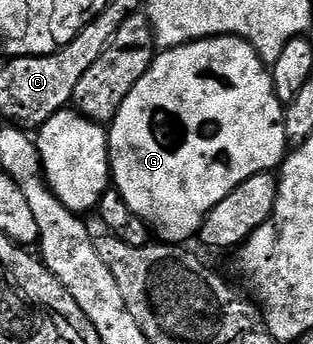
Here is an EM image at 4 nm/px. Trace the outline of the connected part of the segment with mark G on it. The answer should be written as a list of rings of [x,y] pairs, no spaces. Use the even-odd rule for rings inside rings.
[[[220,35],[217,37],[204,37],[202,41],[190,41],[188,45],[179,45],[176,49],[163,49],[152,61],[149,71],[141,75],[137,87],[129,91],[125,103],[117,111],[114,121],[109,125],[109,148],[111,150],[111,175],[114,188],[134,213],[147,222],[152,230],[159,233],[164,242],[187,243],[187,240],[198,234],[201,223],[225,195],[229,195],[245,179],[249,179],[258,173],[270,173],[278,170],[287,156],[287,146],[284,102],[280,101],[275,84],[271,78],[271,69],[263,61],[258,48],[248,38],[238,35]]]

